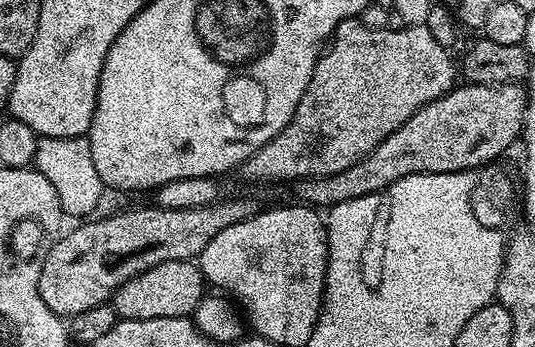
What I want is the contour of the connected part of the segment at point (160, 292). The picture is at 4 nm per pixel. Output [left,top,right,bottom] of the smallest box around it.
[111,261,207,321]

